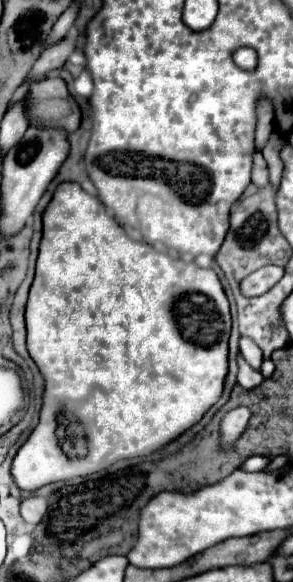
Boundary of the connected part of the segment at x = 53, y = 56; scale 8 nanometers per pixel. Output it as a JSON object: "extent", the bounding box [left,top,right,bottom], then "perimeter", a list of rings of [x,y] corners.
{"extent":[29,38,75,78],"perimeter":[[[63,38],[51,46],[47,46],[43,50],[43,54],[39,56],[37,64],[33,66],[33,72],[29,72],[29,78],[39,78],[43,74],[49,74],[55,68],[61,68],[67,60],[67,56],[73,52],[75,48],[75,38]]]}

